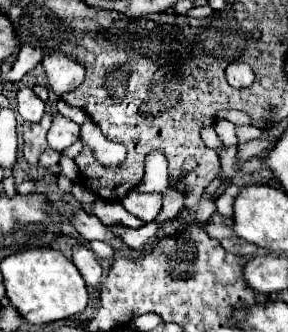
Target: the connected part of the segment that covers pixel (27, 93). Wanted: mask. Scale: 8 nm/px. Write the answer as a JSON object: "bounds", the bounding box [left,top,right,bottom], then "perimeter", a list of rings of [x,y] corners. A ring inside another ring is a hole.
{"bounds":[17,88,45,124],"perimeter":[[[21,88],[17,94],[17,112],[21,114],[21,118],[25,122],[37,124],[43,118],[45,112],[45,104],[39,96],[33,94],[31,88]]]}

